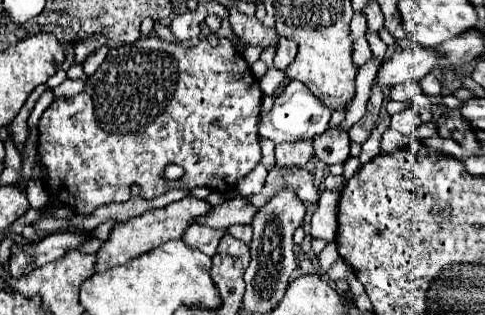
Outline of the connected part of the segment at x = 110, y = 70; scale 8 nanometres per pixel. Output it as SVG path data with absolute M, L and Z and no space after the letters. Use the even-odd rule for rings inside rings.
M144 36L132 44L110 48L104 62L86 80L84 90L74 98L54 100L40 120L38 154L48 180L48 194L66 206L72 204L78 214L88 216L98 206L130 200L132 186L140 186L144 200L174 188L208 186L210 190L230 192L260 162L260 104L258 80L230 40L222 38L216 46L202 40L194 48L180 48L172 42ZM168 164L182 166L184 176L176 182L166 182L162 170Z

